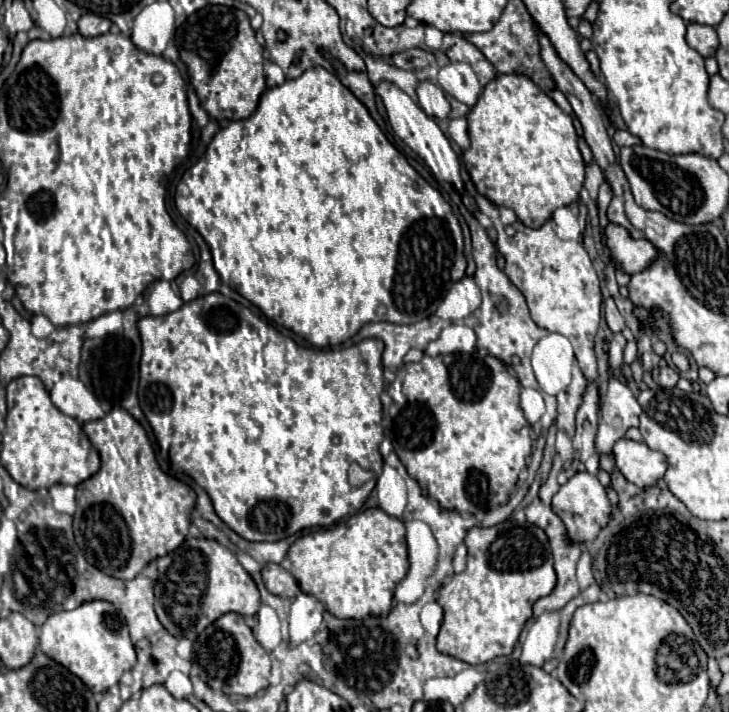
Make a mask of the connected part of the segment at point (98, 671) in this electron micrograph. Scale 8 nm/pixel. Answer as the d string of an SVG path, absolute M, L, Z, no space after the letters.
M98 599L86 601L72 611L52 613L40 629L40 649L48 657L54 657L54 661L66 665L66 669L80 677L92 693L116 685L122 673L136 663L136 651L122 613L112 603Z

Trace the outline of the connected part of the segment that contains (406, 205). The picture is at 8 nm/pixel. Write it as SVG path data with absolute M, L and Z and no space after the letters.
M312 67L296 79L288 79L278 87L266 89L252 117L230 121L226 127L222 127L210 141L204 157L182 175L176 187L176 209L208 243L222 283L236 289L268 319L284 325L316 347L336 347L370 321L406 325L434 315L442 297L450 291L450 285L460 281L466 271L462 229L456 215L452 213L452 207L444 201L440 191L428 185L404 159L404 155L396 151L396 147L370 117L368 109L340 83L336 75L324 67Z

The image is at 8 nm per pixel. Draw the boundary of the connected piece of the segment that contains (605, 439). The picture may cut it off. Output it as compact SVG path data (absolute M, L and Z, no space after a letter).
M610 377L610 385L606 397L602 399L602 415L596 435L596 449L600 453L612 453L612 445L626 435L630 427L638 427L638 417L642 407L638 405L632 391L620 383L618 379Z

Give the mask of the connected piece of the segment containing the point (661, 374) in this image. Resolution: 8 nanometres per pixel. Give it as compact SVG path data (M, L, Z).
M668 365L666 367L660 367L660 369L654 369L652 377L654 377L654 381L660 387L668 387L668 389L678 383L678 371L672 369L672 367L668 367Z

